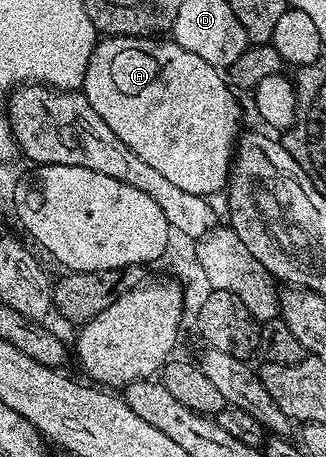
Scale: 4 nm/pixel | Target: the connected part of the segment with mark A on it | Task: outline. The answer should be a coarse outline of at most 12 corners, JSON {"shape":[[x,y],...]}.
{"shape":[[101,38],[82,93],[186,193],[228,186],[240,107],[165,39]]}

